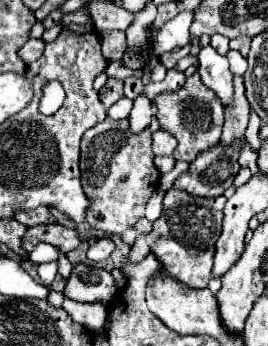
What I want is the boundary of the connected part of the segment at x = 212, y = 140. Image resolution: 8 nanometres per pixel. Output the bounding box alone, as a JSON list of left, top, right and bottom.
[154,73,224,161]

